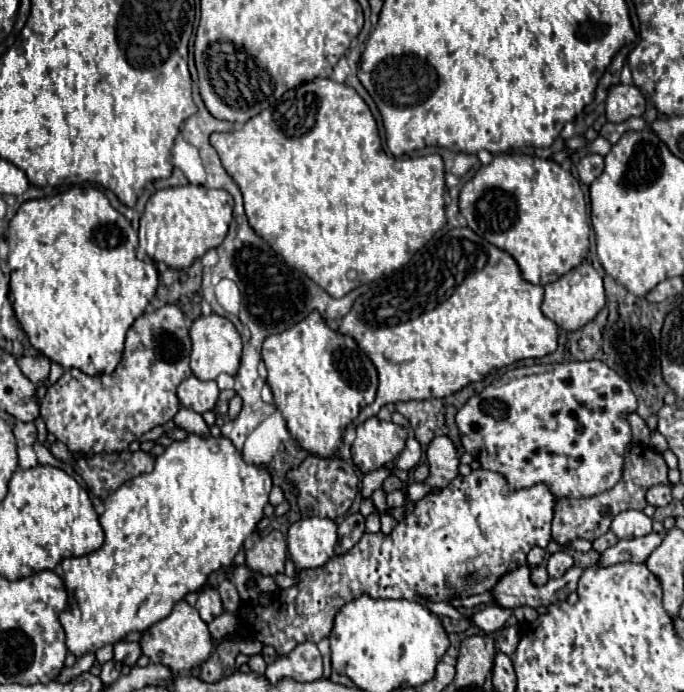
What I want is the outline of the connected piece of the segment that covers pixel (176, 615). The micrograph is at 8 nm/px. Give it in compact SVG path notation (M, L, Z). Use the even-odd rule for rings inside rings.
M177 601L169 617L161 619L159 623L155 623L147 631L143 631L139 645L141 645L143 655L147 655L153 663L161 663L179 675L189 673L193 667L201 665L213 649L213 641L211 641L207 625L199 617L197 609L191 607L187 601Z

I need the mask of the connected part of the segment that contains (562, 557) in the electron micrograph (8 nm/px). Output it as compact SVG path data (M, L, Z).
M565 551L553 553L547 559L547 573L549 573L549 577L561 577L571 567L573 567L573 557L569 553L565 553Z

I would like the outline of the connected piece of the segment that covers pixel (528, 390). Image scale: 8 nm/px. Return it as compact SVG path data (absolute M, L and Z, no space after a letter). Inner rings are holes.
M575 361L517 367L505 373L497 383L487 385L479 395L471 397L457 413L455 421L465 451L469 451L483 469L505 475L509 489L531 487L541 481L561 499L593 497L611 489L621 479L623 453L631 443L627 417L635 411L637 399L623 377L601 361Z

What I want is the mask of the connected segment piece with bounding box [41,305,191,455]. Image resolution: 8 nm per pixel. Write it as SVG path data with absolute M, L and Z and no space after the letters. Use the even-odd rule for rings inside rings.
M165 305L157 311L143 313L129 329L123 359L111 375L85 375L79 369L67 369L63 377L47 389L47 395L41 401L41 419L47 425L47 431L53 433L61 443L73 453L97 455L97 453L115 453L125 451L131 441L137 441L143 433L151 431L157 425L169 423L181 409L177 397L177 387L183 379L191 375L189 369L191 339L185 325L185 315L177 305Z

